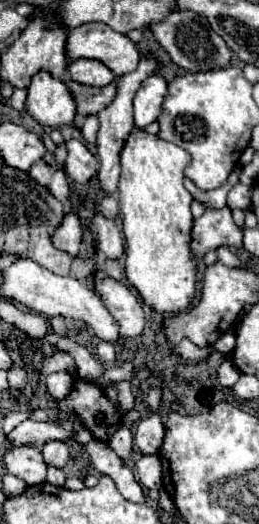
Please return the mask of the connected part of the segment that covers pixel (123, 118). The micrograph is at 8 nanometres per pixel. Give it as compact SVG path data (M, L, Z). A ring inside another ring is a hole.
M143 55L143 61L139 63L139 69L135 69L135 73L127 73L127 75L121 75L119 77L119 93L117 93L115 101L97 115L99 117L99 123L101 123L101 129L97 133L97 159L99 159L97 181L101 185L103 195L115 195L115 191L117 191L119 177L121 177L119 149L123 149L123 137L127 137L127 133L131 133L131 129L135 127L135 123L133 123L133 97L135 97L139 85L151 73L157 73L157 61L153 57Z

